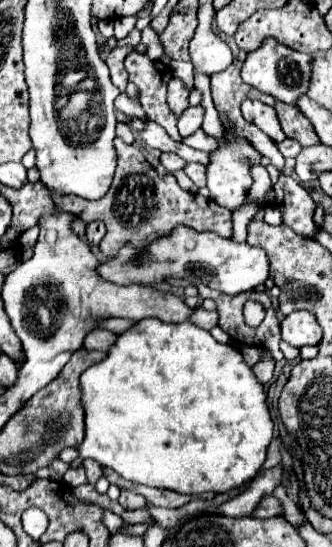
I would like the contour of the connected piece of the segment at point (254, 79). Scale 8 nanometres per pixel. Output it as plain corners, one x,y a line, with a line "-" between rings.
264,39
260,49
254,49
248,53
248,57
242,63
240,75
242,75
242,81
248,83
250,87
256,87
258,91
276,97
278,101
294,105
296,99
308,89
310,55
288,49
286,45
280,45
276,39

